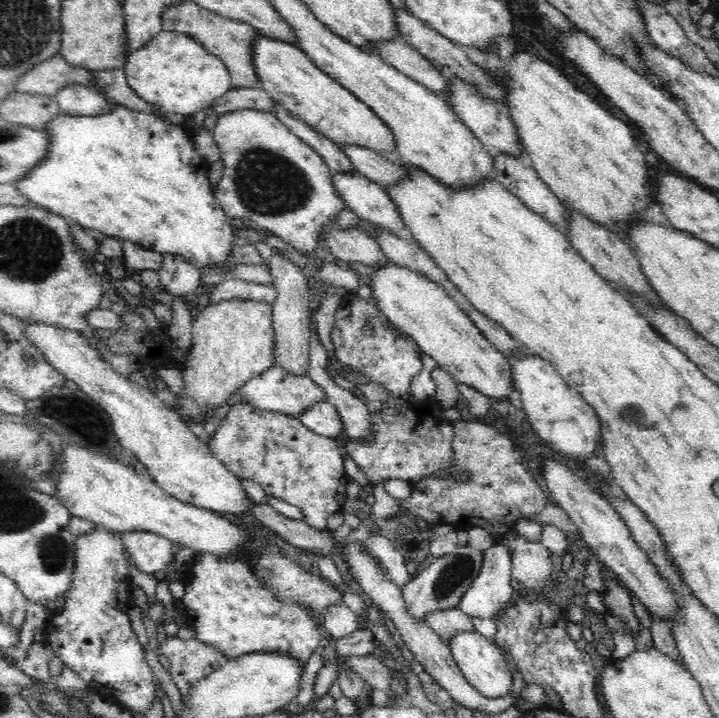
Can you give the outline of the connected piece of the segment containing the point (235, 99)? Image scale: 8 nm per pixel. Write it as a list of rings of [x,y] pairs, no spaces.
[[[232,88],[215,101],[212,106],[213,111],[218,116],[234,110],[262,110],[264,112],[274,112],[276,102],[262,88]]]

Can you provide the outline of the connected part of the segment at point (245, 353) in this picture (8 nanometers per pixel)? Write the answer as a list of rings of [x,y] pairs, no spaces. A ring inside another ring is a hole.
[[[214,301],[208,303],[208,305],[198,313],[196,319],[192,324],[192,344],[189,348],[190,358],[188,358],[188,366],[182,368],[182,381],[181,389],[184,389],[184,392],[177,396],[176,394],[176,413],[180,415],[180,418],[186,422],[188,419],[194,419],[194,421],[200,421],[204,424],[207,414],[214,409],[217,410],[222,404],[226,402],[227,398],[230,398],[232,394],[236,393],[237,390],[245,383],[248,382],[252,377],[262,374],[265,370],[268,370],[271,366],[274,366],[274,325],[272,325],[272,314],[273,314],[273,305],[266,304],[260,301]]]

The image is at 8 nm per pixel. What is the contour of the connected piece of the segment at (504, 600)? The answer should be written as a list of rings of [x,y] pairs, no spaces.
[[[500,544],[487,548],[482,558],[482,570],[474,583],[466,590],[464,596],[459,601],[459,607],[470,617],[496,618],[500,610],[504,610],[515,599],[515,593],[511,586],[513,570],[512,551],[508,547]]]

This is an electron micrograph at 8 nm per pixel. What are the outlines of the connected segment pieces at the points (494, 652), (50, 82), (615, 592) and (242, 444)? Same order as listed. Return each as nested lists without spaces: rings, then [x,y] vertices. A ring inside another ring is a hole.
[[[477,631],[453,634],[449,640],[451,653],[466,680],[486,698],[506,696],[512,688],[512,673],[500,647]]]
[[[60,54],[39,62],[15,82],[15,92],[55,96],[66,85],[78,83],[95,88],[93,71],[66,62]]]
[[[606,576],[602,577],[606,585],[606,589],[602,591],[602,595],[606,599],[606,612],[616,614],[625,620],[628,628],[635,632],[634,637],[637,637],[641,623],[634,614],[628,593],[622,589],[620,584],[610,581]]]
[[[236,403],[227,412],[208,444],[212,455],[240,480],[252,480],[260,484],[266,494],[298,507],[304,515],[303,522],[316,530],[327,530],[328,518],[340,512],[344,506],[348,476],[344,455],[338,442],[312,432],[294,415],[280,412],[262,412],[248,403]]]

